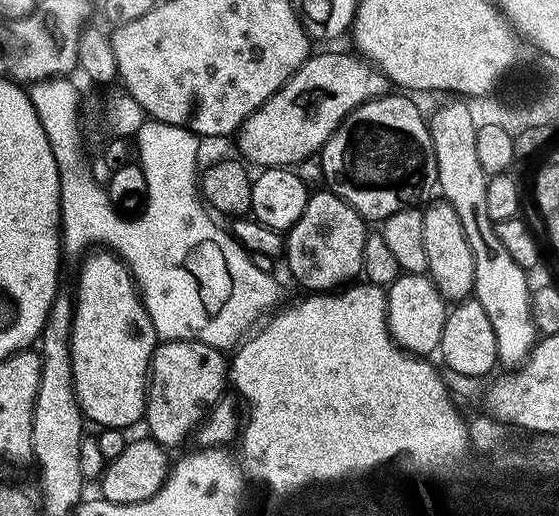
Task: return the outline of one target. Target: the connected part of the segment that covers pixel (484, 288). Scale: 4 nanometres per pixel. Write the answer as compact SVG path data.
M454 102L458 103L446 103L443 107L436 108L434 116L431 114L428 119L436 153L436 187L439 192L442 190L441 198L456 211L456 217L460 219L464 237L468 241L468 249L472 249L472 261L476 265L472 295L480 301L480 305L484 305L484 313L488 313L488 321L492 321L498 362L503 368L514 369L525 362L536 344L532 286L526 280L527 268L518 265L512 259L512 253L504 249L496 224L488 217L488 201L484 198L488 171L480 165L480 157L476 153L478 133L472 125L466 102Z

